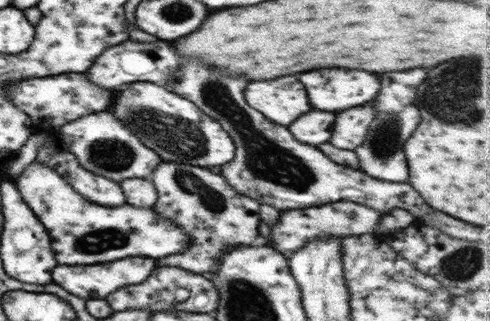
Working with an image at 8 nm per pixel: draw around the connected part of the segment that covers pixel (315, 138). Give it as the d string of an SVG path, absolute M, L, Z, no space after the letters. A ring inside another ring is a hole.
M311 111L307 115L301 115L289 131L295 139L309 143L309 145L321 145L329 141L331 129L333 129L335 113L323 113L323 111Z

